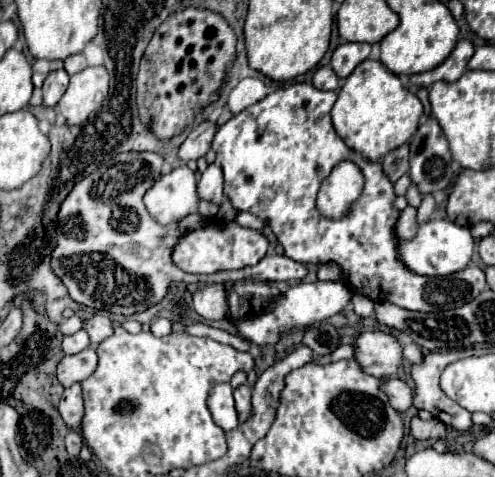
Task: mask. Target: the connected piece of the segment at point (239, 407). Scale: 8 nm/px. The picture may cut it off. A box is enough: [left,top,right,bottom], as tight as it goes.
[234,385,252,423]

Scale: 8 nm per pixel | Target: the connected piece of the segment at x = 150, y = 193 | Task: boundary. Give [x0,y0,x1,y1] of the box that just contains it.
[144,165,198,225]

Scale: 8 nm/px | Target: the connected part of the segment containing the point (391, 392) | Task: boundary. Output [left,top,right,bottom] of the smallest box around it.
[382,377,412,411]

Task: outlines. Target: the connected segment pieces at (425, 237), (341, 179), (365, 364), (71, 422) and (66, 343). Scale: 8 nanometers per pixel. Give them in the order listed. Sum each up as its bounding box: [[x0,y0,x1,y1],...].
[[398,219,474,275],[316,161,364,219],[354,331,402,377],[58,383,84,429],[62,329,90,355]]

